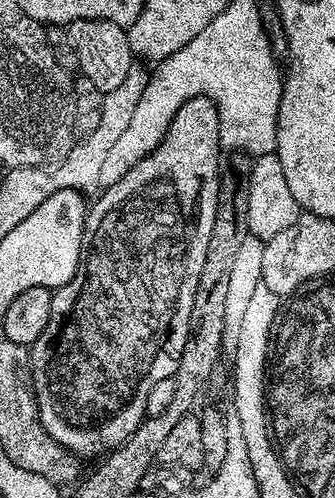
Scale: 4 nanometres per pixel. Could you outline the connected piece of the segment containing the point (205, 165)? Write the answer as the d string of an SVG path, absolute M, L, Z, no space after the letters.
M192 97L191 99L187 99L183 103L183 107L179 107L179 111L175 111L175 117L171 119L171 123L167 127L167 135L161 140L159 147L155 151L151 151L151 155L139 159L139 163L135 163L135 167L131 167L131 171L127 171L127 175L123 175L123 179L119 179L119 183L108 186L102 192L105 194L94 205L92 202L91 208L88 210L85 217L84 245L81 249L81 259L78 263L78 269L75 271L74 278L69 283L65 286L59 286L55 290L53 302L51 303L51 319L47 319L47 327L43 327L43 335L39 335L39 339L31 346L31 356L33 358L33 390L37 396L41 426L47 431L47 435L51 435L51 439L55 439L55 443L62 445L67 452L73 454L74 458L81 459L81 457L97 456L97 458L100 458L102 455L112 453L122 443L130 440L134 436L132 433L140 427L141 420L146 420L145 400L149 398L151 387L155 387L155 383L159 383L163 379L173 377L182 368L179 363L179 355L183 355L183 343L187 343L187 331L189 330L189 320L191 319L191 303L195 303L195 287L199 287L199 275L203 271L203 259L207 255L207 243L211 239L211 227L215 223L215 207L219 203L219 183L221 182L221 171L223 168L223 150L221 140L219 139L220 130L216 102L209 97Z

